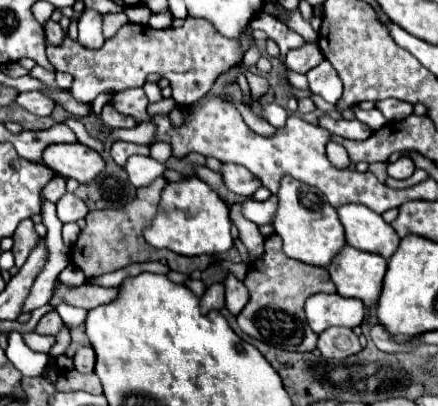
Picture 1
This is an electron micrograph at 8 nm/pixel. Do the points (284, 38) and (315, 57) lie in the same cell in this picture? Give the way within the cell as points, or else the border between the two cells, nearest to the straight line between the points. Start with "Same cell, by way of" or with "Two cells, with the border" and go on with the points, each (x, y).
Two cells, with the border (285, 65), (286, 55), (289, 53), (289, 50), (300, 48), (305, 43)

